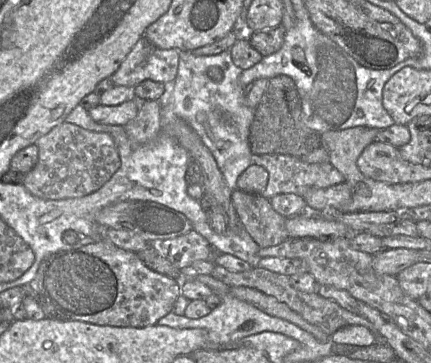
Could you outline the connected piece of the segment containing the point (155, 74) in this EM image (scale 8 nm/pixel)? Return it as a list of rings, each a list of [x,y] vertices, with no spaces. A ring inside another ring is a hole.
[[[143,36],[111,78],[115,85],[129,88],[145,80],[163,84],[172,82],[177,76],[179,52],[177,49],[160,49]]]

